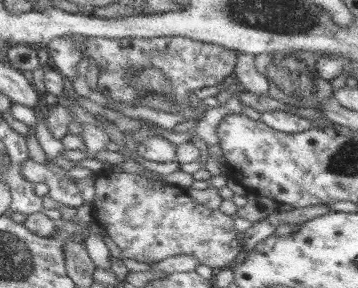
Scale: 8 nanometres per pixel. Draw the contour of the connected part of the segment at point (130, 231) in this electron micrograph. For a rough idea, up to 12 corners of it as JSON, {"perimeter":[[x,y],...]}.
{"perimeter":[[118,189],[93,217],[124,257],[243,256],[230,216],[185,189]]}

